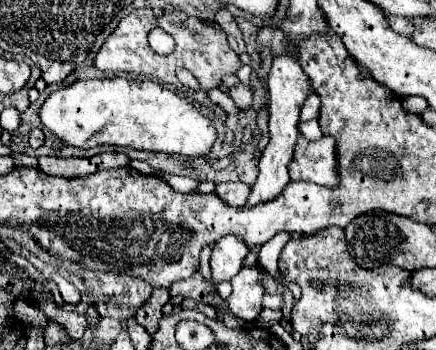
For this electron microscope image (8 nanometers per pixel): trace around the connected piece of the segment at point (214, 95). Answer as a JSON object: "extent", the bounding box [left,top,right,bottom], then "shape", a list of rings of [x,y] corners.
{"extent":[207,88,241,114],"shape":[[[219,88],[210,89],[207,94],[211,101],[220,106],[226,113],[239,114],[241,112],[241,109],[236,106],[229,95]]]}

